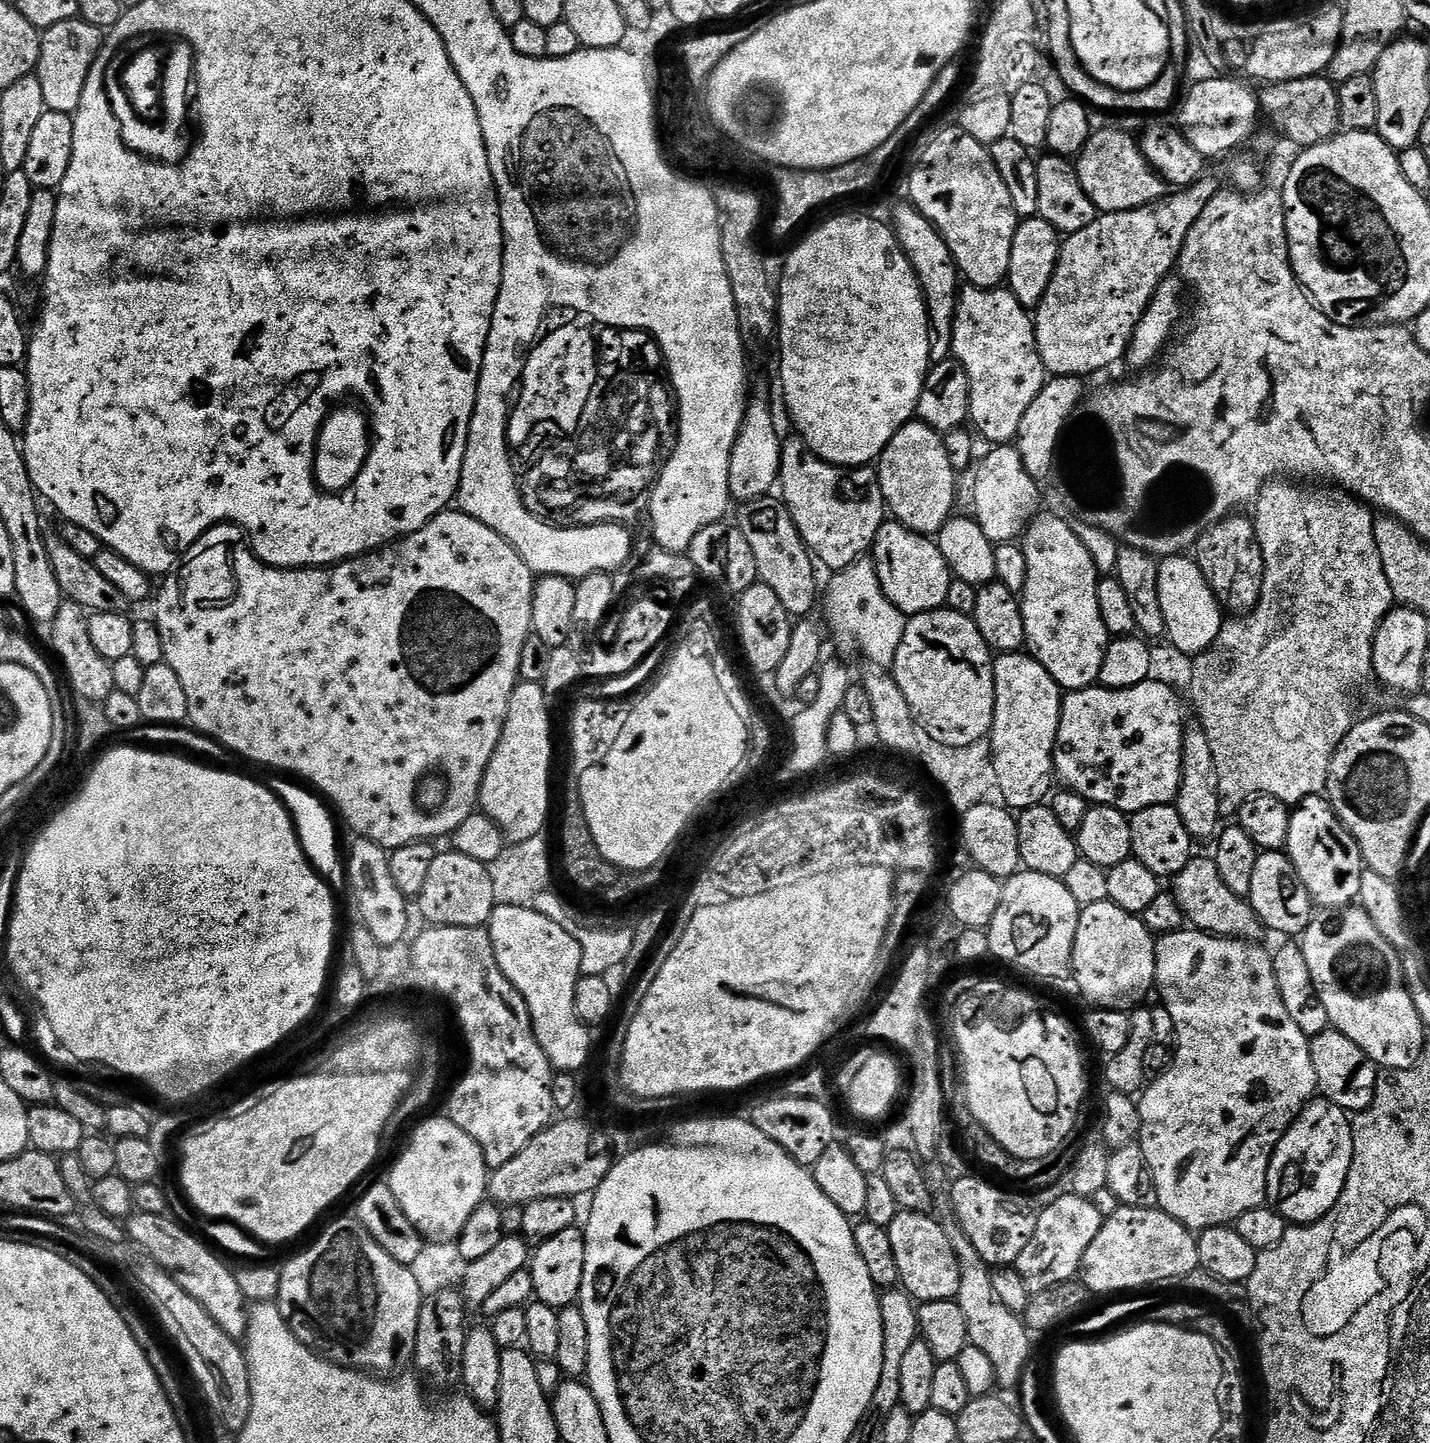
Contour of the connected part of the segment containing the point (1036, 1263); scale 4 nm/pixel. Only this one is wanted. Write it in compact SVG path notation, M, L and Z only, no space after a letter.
M1067 1194L1052 1200L1039 1209L1034 1226L1034 1238L1030 1238L1026 1250L1018 1254L1015 1267L1022 1274L1022 1282L1032 1293L1050 1290L1067 1280L1077 1279L1084 1263L1090 1242L1098 1238L1106 1217L1098 1210L1095 1199Z

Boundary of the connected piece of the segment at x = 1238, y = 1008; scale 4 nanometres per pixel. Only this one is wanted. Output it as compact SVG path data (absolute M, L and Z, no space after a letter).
M1199 930L1169 932L1168 935L1161 935L1156 945L1154 988L1157 993L1160 991L1160 996L1164 999L1161 1000L1163 1007L1170 1010L1170 1018L1174 1018L1176 1061L1173 1062L1169 1072L1162 1073L1157 1080L1155 1077L1139 1097L1140 1138L1138 1143L1142 1154L1146 1154L1146 1162L1154 1174L1159 1207L1193 1230L1231 1225L1239 1216L1246 1214L1246 1210L1254 1210L1265 1203L1268 1195L1268 1162L1272 1158L1272 1151L1286 1134L1292 1121L1299 1116L1305 1104L1309 1103L1318 1092L1310 1037L1302 1034L1294 1018L1290 1018L1290 1010L1286 1010L1286 1002L1282 1002L1282 994L1278 990L1272 956L1270 952L1260 947L1264 946L1247 940L1230 940L1227 936L1214 936Z

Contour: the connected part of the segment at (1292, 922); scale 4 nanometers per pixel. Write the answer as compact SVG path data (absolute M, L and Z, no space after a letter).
M1261 851L1256 857L1254 866L1254 882L1247 899L1264 923L1265 929L1276 932L1285 932L1285 937L1299 937L1308 929L1314 915L1314 901L1310 890L1302 882L1294 862L1283 851Z

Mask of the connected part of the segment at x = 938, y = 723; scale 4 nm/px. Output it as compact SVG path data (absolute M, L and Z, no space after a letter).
M945 606L936 608L933 612L907 617L902 642L898 646L898 654L890 671L902 694L906 694L906 700L910 702L912 714L916 717L919 727L927 736L934 738L934 742L957 748L970 746L970 742L978 742L991 733L996 709L993 663L994 653L982 638L975 620Z

